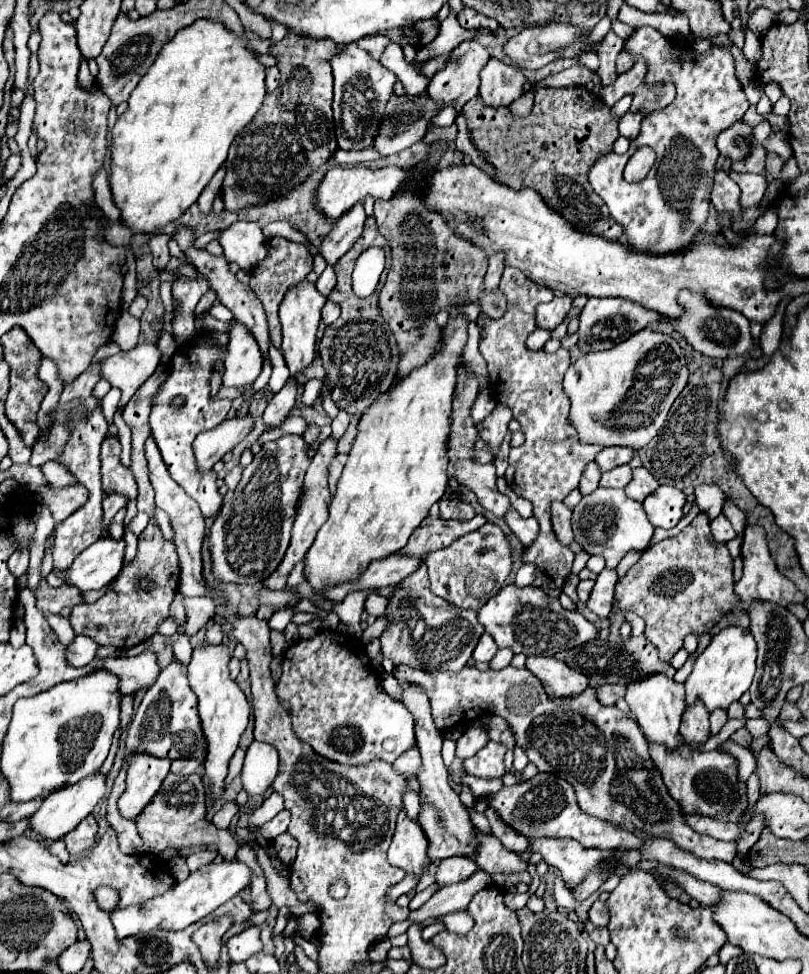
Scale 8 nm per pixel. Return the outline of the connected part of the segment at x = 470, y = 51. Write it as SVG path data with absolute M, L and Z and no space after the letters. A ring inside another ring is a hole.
M475 40L459 44L451 52L445 70L437 72L429 82L429 96L441 108L453 106L461 114L463 106L479 92L479 72L489 60L489 52Z

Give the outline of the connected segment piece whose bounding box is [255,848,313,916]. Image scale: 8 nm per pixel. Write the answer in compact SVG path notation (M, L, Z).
M255 848L255 854L257 854L257 860L261 864L261 868L265 870L265 878L267 878L267 892L269 896L273 898L273 904L277 908L283 908L287 906L295 916L303 916L307 912L311 912L311 904L299 904L299 900L295 898L295 892L291 890L291 884L289 884L289 878L281 878L277 876L273 864L271 864L271 858L267 856L267 852L263 848Z

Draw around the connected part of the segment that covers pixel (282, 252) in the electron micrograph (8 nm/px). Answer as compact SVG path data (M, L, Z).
M283 238L267 240L267 258L261 260L251 270L249 286L251 286L251 290L259 296L259 300L265 306L267 320L269 320L269 330L271 330L271 344L275 348L281 348L281 332L279 332L279 316L277 316L279 304L281 304L287 288L291 284L301 282L311 270L313 270L313 256L309 254L309 250L303 244L297 244L297 242L291 242L291 240L283 240Z

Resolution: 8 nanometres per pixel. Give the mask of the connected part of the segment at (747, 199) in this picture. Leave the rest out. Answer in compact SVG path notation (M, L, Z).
M729 172L729 176L737 182L737 186L741 188L741 204L743 208L749 208L757 202L761 202L765 190L767 190L767 178L759 176L759 174L737 174L737 172Z

